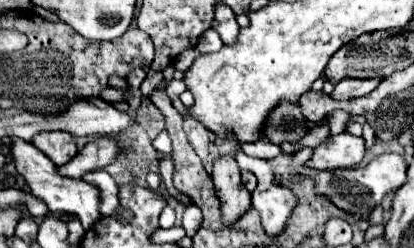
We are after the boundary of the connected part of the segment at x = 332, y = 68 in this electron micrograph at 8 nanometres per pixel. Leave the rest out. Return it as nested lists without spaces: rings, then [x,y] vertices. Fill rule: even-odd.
[[[343,46],[343,48],[331,58],[329,68],[327,68],[327,78],[329,78],[331,82],[337,82],[337,80],[341,80],[341,78],[367,78],[367,76],[361,76],[357,70],[349,72],[349,68],[347,68],[347,46]],[[329,72],[335,74],[335,76],[329,76]]]

